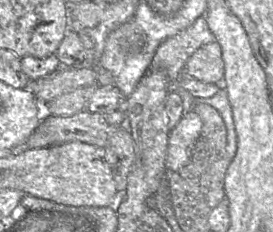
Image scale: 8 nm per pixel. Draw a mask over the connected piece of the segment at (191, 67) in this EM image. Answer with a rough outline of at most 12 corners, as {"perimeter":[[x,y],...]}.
{"perimeter":[[219,43],[199,47],[183,74],[221,84],[224,63]]}

